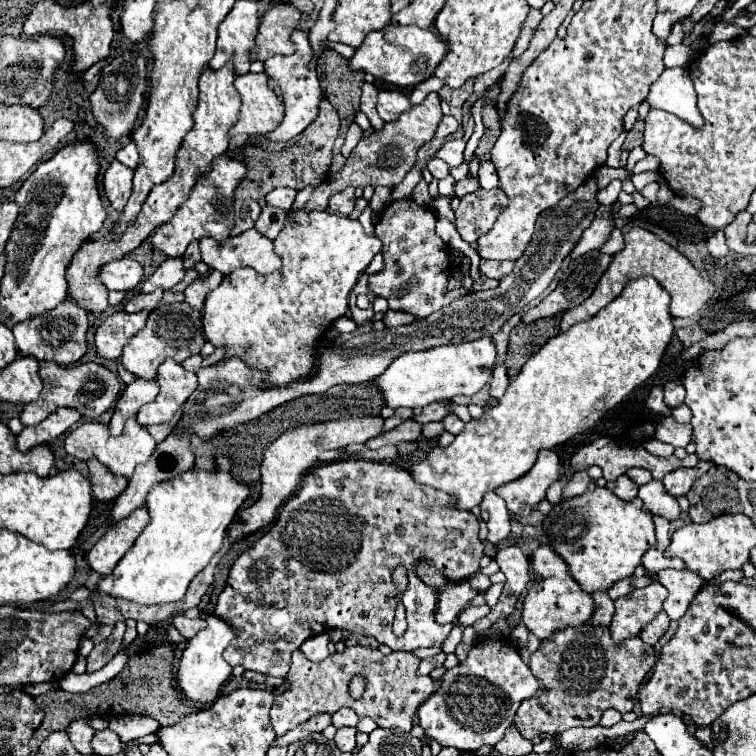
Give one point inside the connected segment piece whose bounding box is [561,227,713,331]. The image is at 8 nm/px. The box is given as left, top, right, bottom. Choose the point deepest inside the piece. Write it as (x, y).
(644, 254)

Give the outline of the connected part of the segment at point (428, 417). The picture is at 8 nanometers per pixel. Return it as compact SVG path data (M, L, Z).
M443 401L443 403L429 403L427 407L423 407L423 411L421 411L421 415L419 417L413 417L415 421L419 421L419 423L429 423L429 421L441 421L447 413L449 413L449 409L447 409L447 405L449 405L451 401Z

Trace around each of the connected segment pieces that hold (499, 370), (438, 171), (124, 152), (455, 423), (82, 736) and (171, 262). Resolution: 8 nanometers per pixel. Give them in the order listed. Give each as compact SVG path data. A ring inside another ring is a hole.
M499 363L495 365L495 371L493 371L493 379L491 379L491 397L493 399L501 399L509 387L509 375L507 375L507 365L505 363Z
M431 159L429 163L427 163L427 169L431 171L431 175L435 177L435 179L443 179L443 177L447 177L449 175L449 167L447 167L447 163L443 163L441 159Z
M127 143L123 149L119 149L119 151L117 151L117 159L119 159L125 167L135 169L137 163L139 163L139 151L137 151L135 143Z
M449 413L449 415L443 419L443 425L445 425L445 429L447 429L447 431L451 431L453 435L461 433L461 431L463 431L463 427L465 427L465 423L463 423L457 415L453 415L453 413Z
M81 717L79 719L71 719L71 723L67 727L67 735L69 735L73 747L77 751L81 751L81 753L93 753L93 749L89 745L93 733L95 733L95 729Z
M175 257L175 259L167 259L159 265L159 269L143 283L141 291L145 293L151 293L155 291L157 287L163 287L163 289L171 289L175 287L177 283L181 283L185 277L185 267L183 267L183 257Z

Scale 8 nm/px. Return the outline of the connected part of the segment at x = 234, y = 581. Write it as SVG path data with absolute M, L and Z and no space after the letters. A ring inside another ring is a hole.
M345 459L311 469L311 473L305 475L301 489L279 509L275 525L231 567L227 585L215 607L215 613L223 615L237 633L237 641L223 653L225 661L233 667L243 665L251 671L285 677L291 665L291 653L297 651L303 641L331 629L375 637L393 651L441 647L449 637L453 623L437 625L433 621L437 591L415 575L415 567L417 563L427 561L445 573L447 579L469 579L479 571L479 559L485 549L477 535L477 517L471 511L453 507L451 499L453 497L443 491L415 483L397 463ZM397 565L407 567L409 573L409 587L403 595L403 605L407 609L407 631L403 637L397 637L391 629L397 605L397 589L391 571Z

